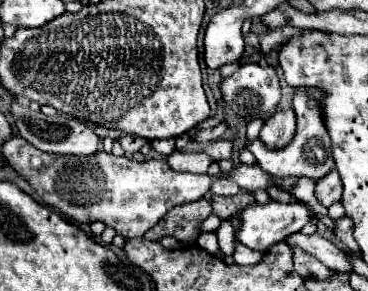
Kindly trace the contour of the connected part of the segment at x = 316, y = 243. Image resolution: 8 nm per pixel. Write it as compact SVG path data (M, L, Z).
M294 233L286 239L286 243L298 243L304 251L312 253L318 261L322 261L328 269L332 271L340 271L340 273L352 273L352 263L348 259L348 255L344 253L344 249L324 237L316 235L302 235L302 233Z

